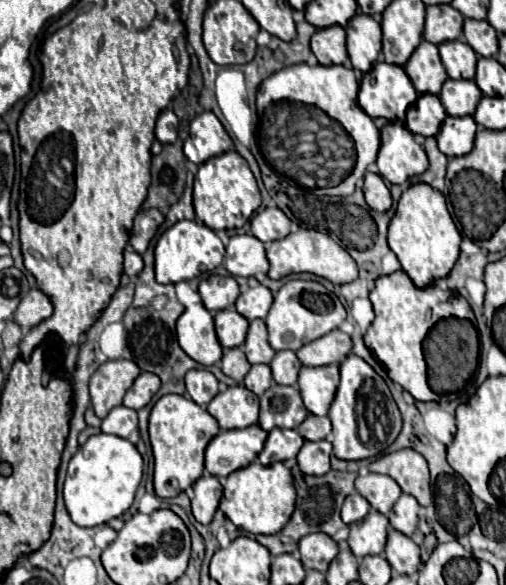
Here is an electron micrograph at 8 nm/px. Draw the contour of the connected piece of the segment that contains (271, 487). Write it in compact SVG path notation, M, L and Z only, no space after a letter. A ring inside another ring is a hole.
M253 462L227 476L219 508L241 530L253 534L277 534L287 524L295 508L293 476L283 462L275 462L271 466Z

